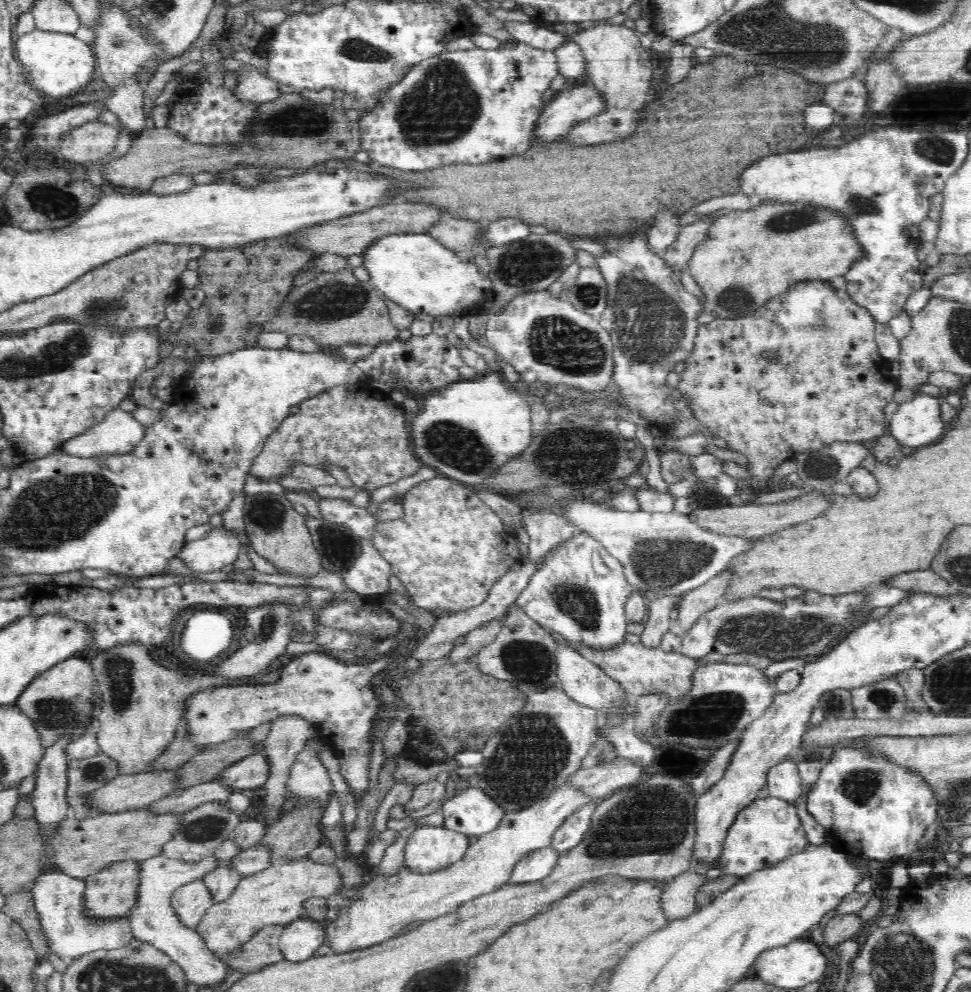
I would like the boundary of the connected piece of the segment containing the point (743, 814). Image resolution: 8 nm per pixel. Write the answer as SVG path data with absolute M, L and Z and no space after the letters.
M768 795L765 798L756 798L744 810L740 810L736 820L732 822L732 826L728 829L726 840L724 840L722 854L720 854L720 858L715 865L721 868L722 874L736 876L741 880L748 874L774 866L777 862L802 852L810 845L810 842L804 832L806 825L805 821L800 817L801 812L792 802L778 797Z

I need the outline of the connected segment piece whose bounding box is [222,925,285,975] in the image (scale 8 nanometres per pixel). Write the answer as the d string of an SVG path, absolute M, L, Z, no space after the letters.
M269 925L258 930L249 942L222 961L229 966L230 971L239 970L243 975L285 961L278 945L282 930L284 926L278 925Z

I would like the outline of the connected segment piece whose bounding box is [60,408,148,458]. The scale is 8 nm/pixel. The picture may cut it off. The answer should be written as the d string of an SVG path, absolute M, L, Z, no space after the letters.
M118 408L93 428L64 442L60 449L82 458L128 454L144 439L147 428L131 413Z

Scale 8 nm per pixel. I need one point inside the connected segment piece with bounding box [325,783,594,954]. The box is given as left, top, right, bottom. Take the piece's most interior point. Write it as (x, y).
(384, 905)

